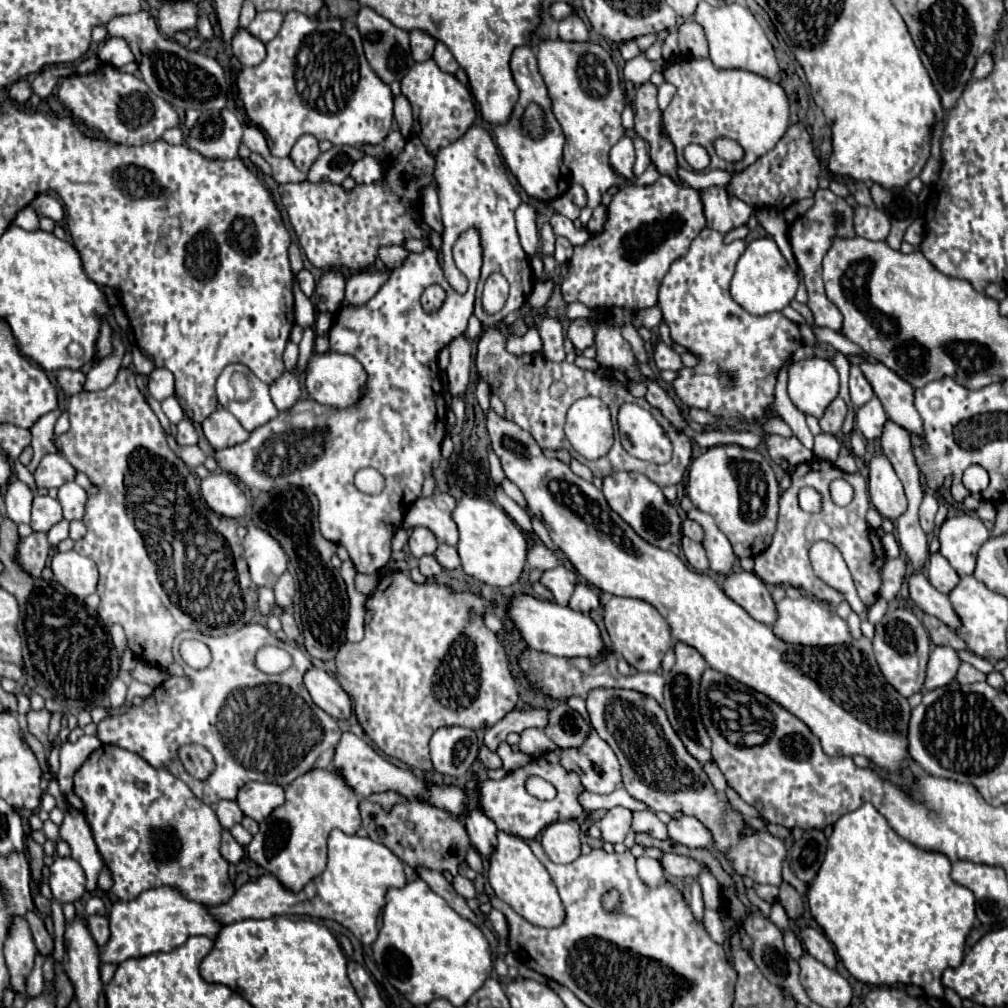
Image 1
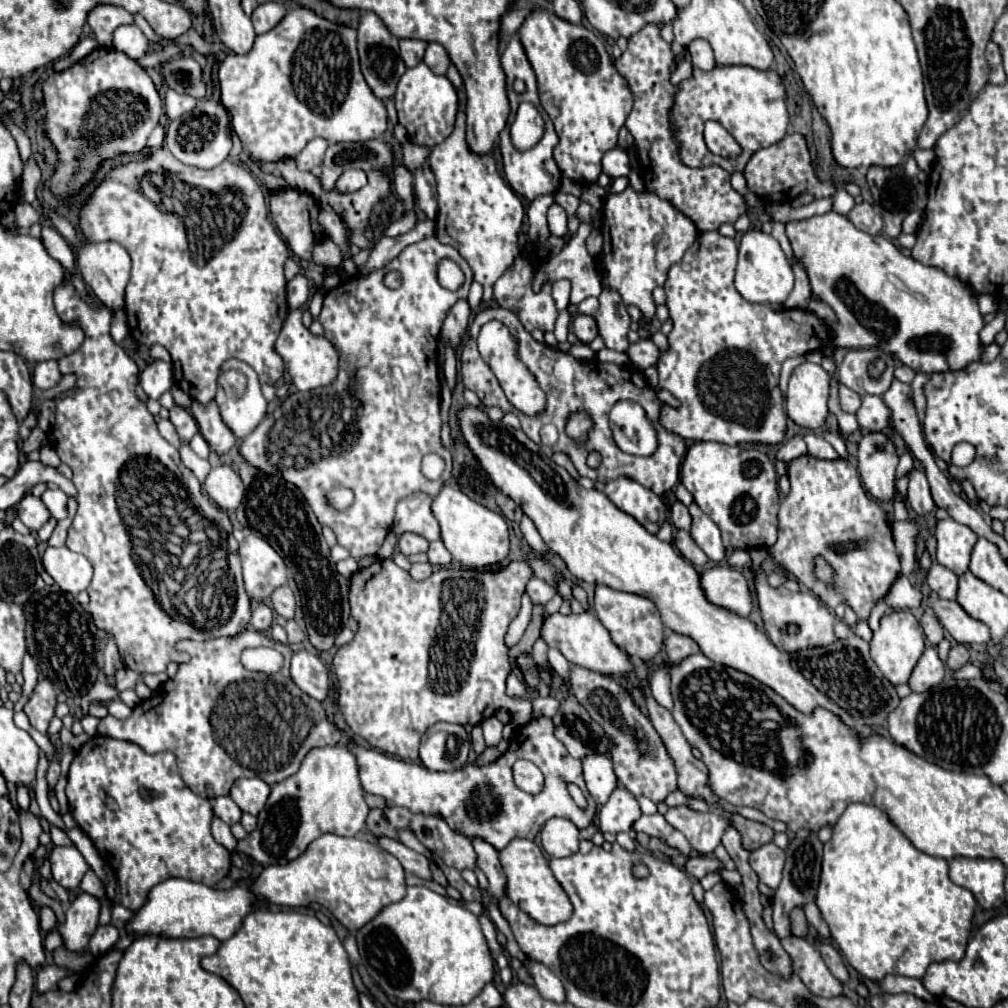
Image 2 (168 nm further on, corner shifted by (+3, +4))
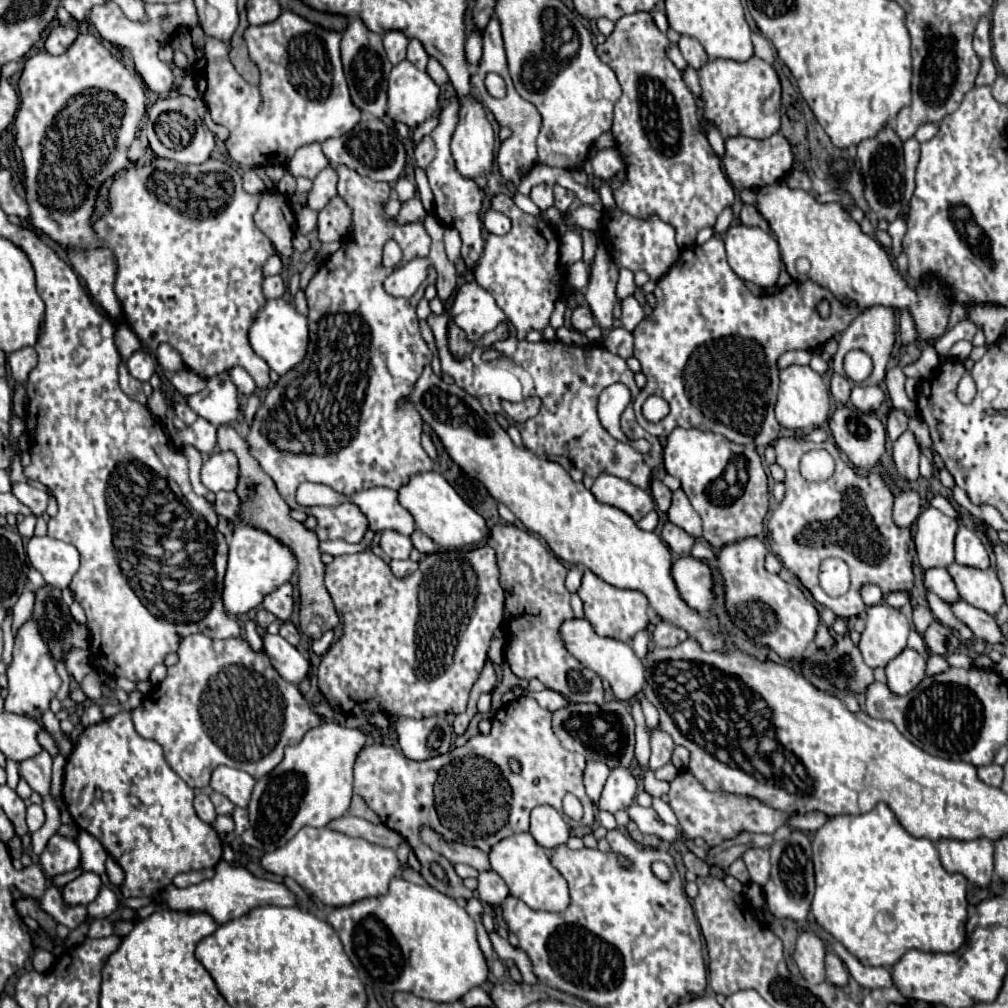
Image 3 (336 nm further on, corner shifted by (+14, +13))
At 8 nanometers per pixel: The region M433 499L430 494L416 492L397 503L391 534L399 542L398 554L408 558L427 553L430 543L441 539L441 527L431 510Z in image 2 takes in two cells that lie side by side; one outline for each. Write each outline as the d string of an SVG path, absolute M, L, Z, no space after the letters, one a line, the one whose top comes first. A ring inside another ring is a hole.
M416 492L399 500L391 534L398 538L405 532L414 532L430 543L441 539L441 527L431 510L433 499L430 494Z
M405 532L398 536L396 541L399 542L398 554L405 555L406 558L414 554L427 553L430 545L429 541L414 532Z

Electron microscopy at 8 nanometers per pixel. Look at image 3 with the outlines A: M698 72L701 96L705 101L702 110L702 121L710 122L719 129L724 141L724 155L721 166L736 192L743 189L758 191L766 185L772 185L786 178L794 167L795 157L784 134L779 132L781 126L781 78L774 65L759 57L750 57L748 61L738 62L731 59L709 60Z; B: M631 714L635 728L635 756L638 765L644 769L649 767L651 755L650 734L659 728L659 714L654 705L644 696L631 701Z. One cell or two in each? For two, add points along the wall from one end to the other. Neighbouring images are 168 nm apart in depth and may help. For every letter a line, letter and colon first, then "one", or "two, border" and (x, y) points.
A: two, border (778, 132), (774, 132), (765, 138), (737, 135), (729, 136), (725, 139)
B: two, border (638, 699), (643, 714), (644, 726), (649, 734)

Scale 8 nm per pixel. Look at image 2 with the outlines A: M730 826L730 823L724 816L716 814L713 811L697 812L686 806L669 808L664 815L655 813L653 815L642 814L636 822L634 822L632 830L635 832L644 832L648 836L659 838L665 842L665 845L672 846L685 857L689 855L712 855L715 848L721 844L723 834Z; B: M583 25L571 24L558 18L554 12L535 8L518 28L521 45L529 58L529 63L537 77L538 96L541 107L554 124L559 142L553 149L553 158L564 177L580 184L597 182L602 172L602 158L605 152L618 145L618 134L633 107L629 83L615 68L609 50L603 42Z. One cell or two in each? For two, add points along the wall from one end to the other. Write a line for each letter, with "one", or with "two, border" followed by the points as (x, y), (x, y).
A: two, border (664, 815), (664, 818), (682, 834), (694, 851)
B: one

